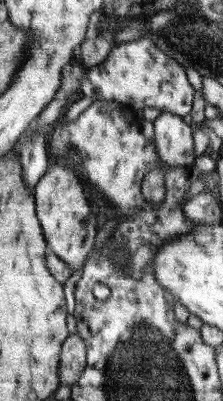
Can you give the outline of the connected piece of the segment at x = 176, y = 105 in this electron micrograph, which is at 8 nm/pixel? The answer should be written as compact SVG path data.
M149 36L116 45L104 62L86 71L81 80L81 91L86 97L112 100L137 111L150 107L181 115L181 118L191 112L194 99L186 69L157 47Z

